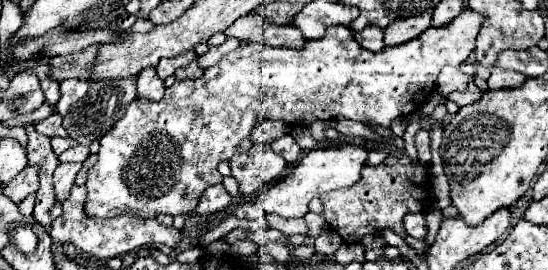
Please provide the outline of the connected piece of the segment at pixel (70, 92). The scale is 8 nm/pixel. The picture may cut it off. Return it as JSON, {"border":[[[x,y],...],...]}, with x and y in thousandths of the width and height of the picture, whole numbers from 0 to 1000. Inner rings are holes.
{"border":[[[115,296],[111,304],[111,370],[104,378],[104,415],[111,430],[119,430],[130,400],[130,385],[148,370],[159,348],[159,333],[162,333],[159,296]]]}

